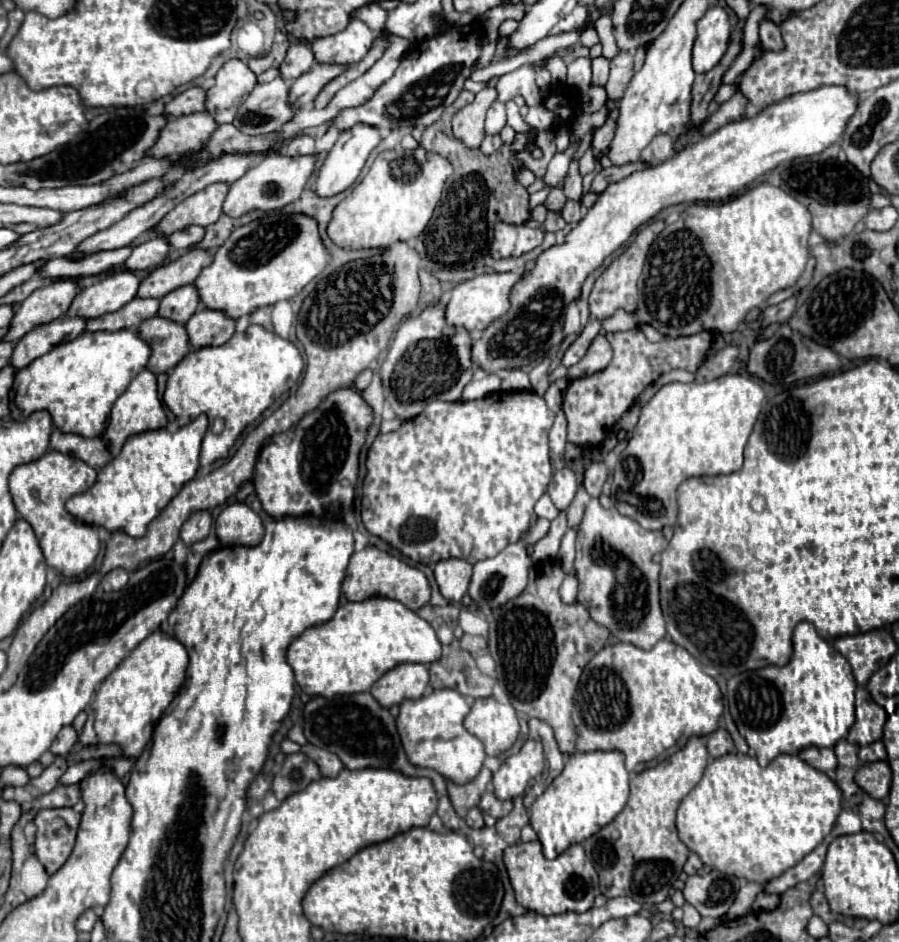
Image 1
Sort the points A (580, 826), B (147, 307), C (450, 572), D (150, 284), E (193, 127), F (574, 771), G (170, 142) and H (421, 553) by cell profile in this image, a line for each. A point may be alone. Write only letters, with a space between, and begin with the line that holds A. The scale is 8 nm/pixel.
A F
B
C
D
E G
H

